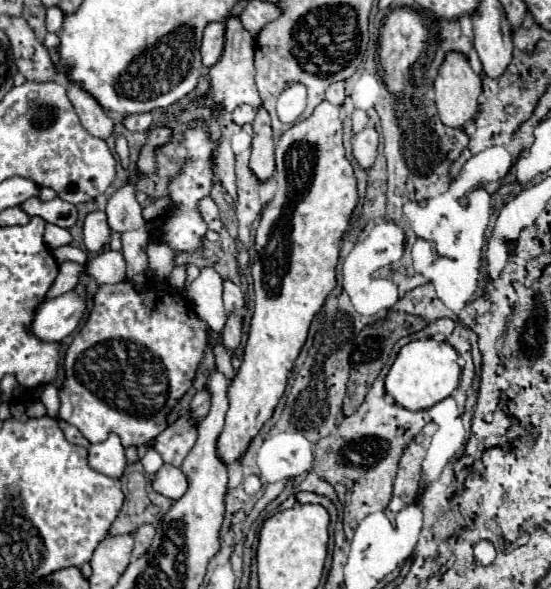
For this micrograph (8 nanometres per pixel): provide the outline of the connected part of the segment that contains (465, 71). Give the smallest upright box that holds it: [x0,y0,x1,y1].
[434,53,482,129]

